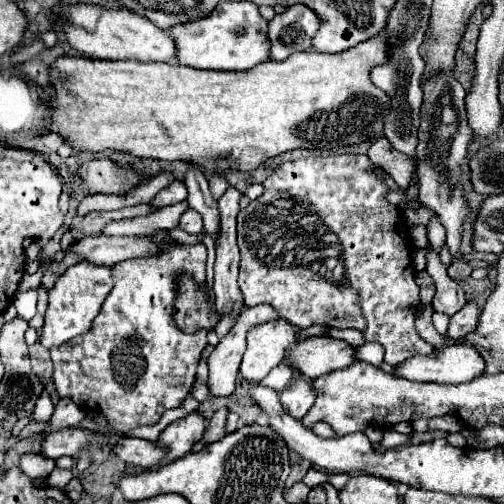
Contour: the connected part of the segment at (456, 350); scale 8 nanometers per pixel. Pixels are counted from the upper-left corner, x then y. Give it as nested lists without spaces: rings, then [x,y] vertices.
[[[467,343],[455,345],[455,347],[445,347],[441,351],[433,351],[431,355],[425,357],[411,357],[409,361],[403,361],[395,367],[395,375],[399,377],[407,377],[409,381],[433,381],[433,383],[467,383],[479,375],[485,373],[485,359],[481,357],[481,353]]]

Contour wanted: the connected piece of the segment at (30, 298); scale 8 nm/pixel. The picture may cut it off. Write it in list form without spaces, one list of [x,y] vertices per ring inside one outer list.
[[[29,289],[23,293],[17,293],[13,299],[13,305],[17,309],[17,315],[31,319],[35,315],[35,305],[37,305],[37,289]]]

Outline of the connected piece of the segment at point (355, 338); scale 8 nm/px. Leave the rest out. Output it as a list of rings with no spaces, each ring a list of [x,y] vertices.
[[[332,328],[329,335],[335,339],[341,339],[348,344],[359,347],[365,343],[362,332],[355,329],[335,329]]]

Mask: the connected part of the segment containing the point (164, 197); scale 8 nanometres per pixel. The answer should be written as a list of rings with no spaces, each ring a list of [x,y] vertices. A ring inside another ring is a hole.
[[[173,181],[169,187],[165,187],[163,191],[159,191],[155,195],[155,199],[151,201],[151,205],[155,207],[167,207],[167,205],[175,205],[179,201],[187,199],[187,189],[183,181]]]

